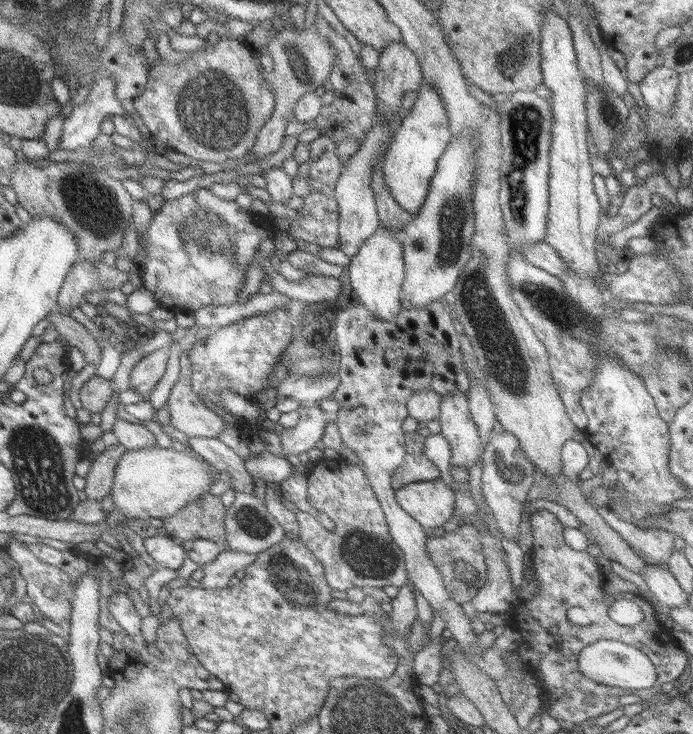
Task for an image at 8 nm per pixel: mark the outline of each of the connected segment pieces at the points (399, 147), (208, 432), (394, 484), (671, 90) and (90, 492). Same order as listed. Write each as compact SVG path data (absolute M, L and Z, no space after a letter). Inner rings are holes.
M421 81L421 87L414 92L412 108L406 111L401 121L393 125L395 133L387 145L383 155L381 173L385 188L389 189L389 196L399 205L399 208L411 215L419 211L427 189L429 179L435 173L435 165L443 149L447 147L452 134L449 132L448 120L445 115L444 103L433 87Z
M185 351L180 354L179 366L180 371L177 380L169 391L167 397L167 412L169 412L169 423L175 430L183 433L186 437L191 438L217 438L217 434L225 426L225 421L221 417L217 416L215 412L206 407L197 396L195 392L191 390L189 386L189 374L191 374L191 368L189 368L189 358L185 355Z
M417 427L414 432L404 434L404 460L390 477L390 486L394 492L407 484L428 482L439 477L437 468L425 459L422 452L422 443L429 435L425 427Z
M658 64L651 71L645 72L643 79L637 81L639 94L645 107L670 118L670 109L675 100L677 73Z
M119 444L107 447L105 452L98 454L90 463L89 472L85 474L84 500L98 503L104 496L108 496L112 482L114 466L118 458L124 454L123 446Z

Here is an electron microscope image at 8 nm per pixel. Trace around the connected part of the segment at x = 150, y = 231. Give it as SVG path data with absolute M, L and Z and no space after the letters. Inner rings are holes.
M198 188L178 199L167 199L153 213L145 233L138 238L139 249L145 252L143 261L136 264L141 288L150 292L158 305L173 312L192 313L209 304L233 304L243 285L245 267L254 262L256 246L265 238L269 235L251 211L243 210L234 201L217 197L207 189Z

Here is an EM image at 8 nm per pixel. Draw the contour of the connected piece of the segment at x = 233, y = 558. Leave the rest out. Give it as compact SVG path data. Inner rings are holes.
M229 548L220 551L214 562L201 566L203 571L203 578L200 580L201 588L214 591L227 588L229 579L235 571L243 570L255 560L255 557L256 555L251 553L235 553Z

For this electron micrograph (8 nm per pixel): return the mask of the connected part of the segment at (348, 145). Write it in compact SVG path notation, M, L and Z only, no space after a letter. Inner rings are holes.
M315 13L312 28L315 33L323 41L326 41L328 48L333 52L333 68L329 71L329 78L326 87L333 93L333 102L325 104L320 109L318 116L313 119L315 128L319 130L321 135L329 136L333 140L333 144L337 146L335 154L339 158L341 164L345 164L349 160L349 156L355 154L355 150L359 148L359 144L365 136L365 132L369 130L369 126L374 120L374 91L372 85L367 82L365 69L361 65L360 58L350 50L347 42L337 35L319 13Z

